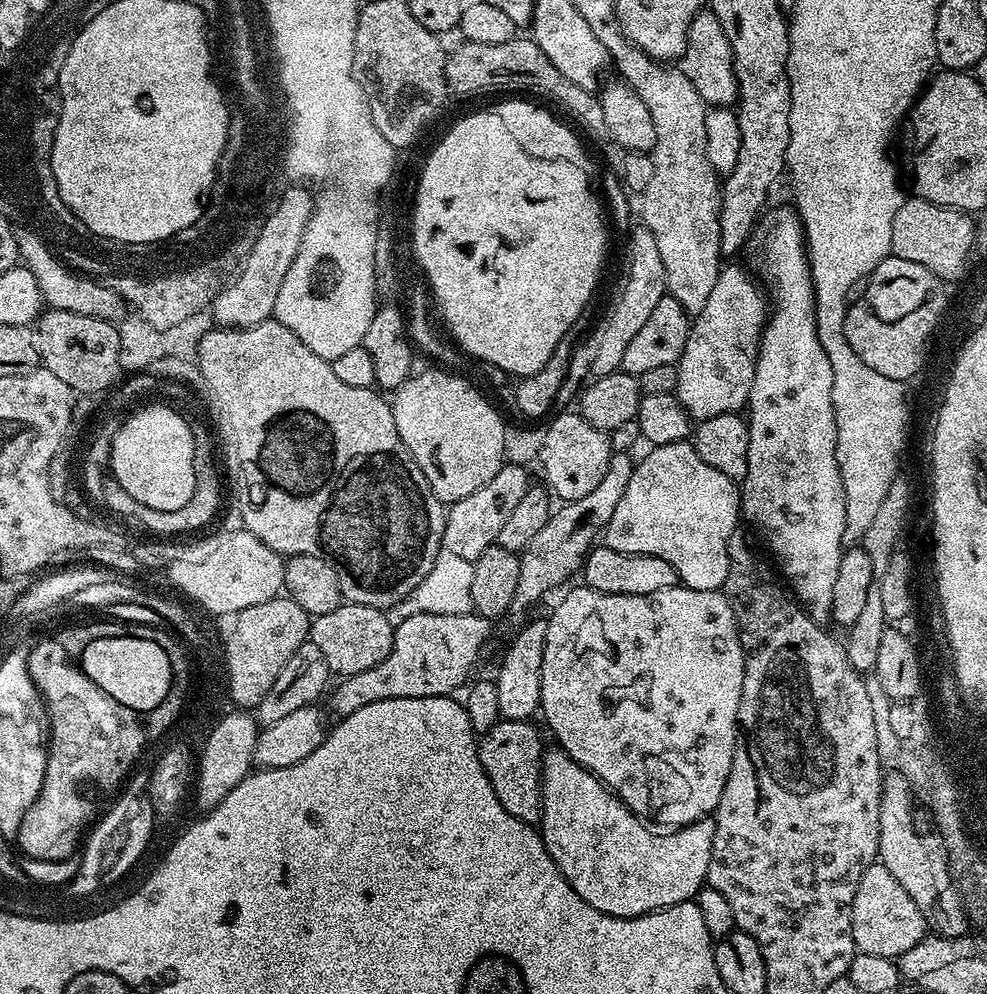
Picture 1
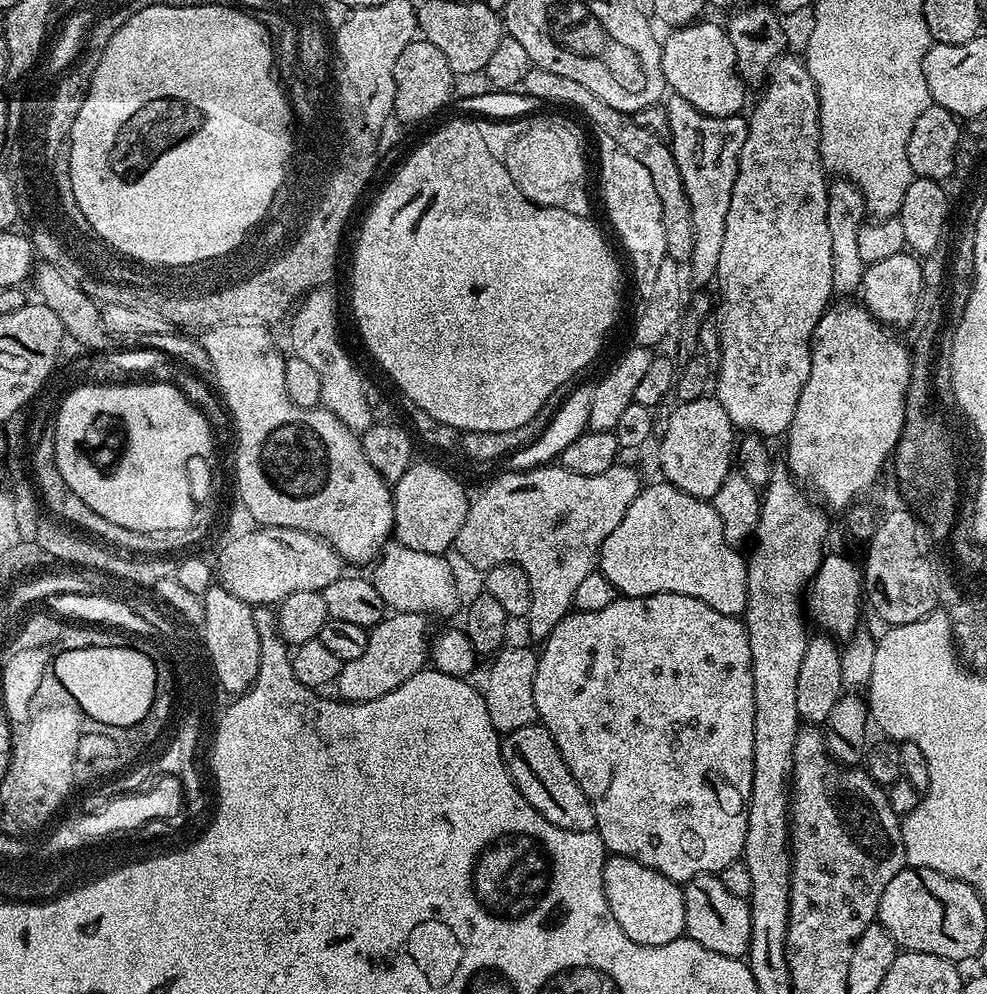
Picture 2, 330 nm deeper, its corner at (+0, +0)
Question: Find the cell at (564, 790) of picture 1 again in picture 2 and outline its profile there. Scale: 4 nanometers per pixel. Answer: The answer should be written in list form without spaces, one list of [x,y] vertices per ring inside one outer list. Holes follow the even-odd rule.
[[[609,855],[602,870],[604,897],[614,914],[614,922],[622,926],[622,934],[636,944],[662,946],[685,935],[684,890],[677,881],[666,878],[656,868],[642,866],[625,856]]]

